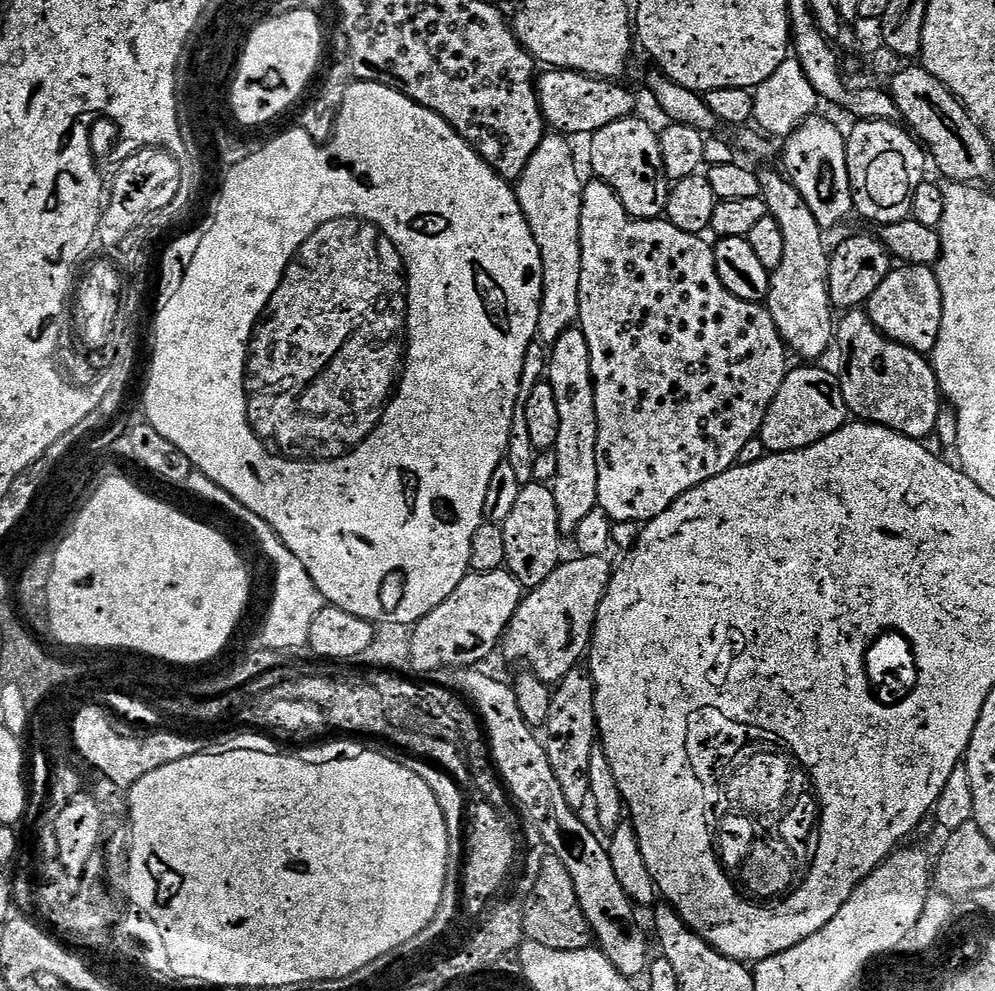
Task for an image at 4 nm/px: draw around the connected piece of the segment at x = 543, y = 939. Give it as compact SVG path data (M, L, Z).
M549 854L539 871L537 885L524 905L524 935L538 942L538 946L550 946L550 950L582 950L593 943L594 937L588 920L576 897L574 882L558 857Z

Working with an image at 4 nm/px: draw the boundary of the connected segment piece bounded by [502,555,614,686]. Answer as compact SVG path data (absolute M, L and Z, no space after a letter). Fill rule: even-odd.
M577 555L575 559L565 559L550 578L523 597L508 624L502 644L502 651L510 659L525 660L532 667L529 668L531 675L549 686L558 685L572 671L579 669L580 659L589 655L592 632L596 628L594 597L604 596L612 581L614 564L608 556Z

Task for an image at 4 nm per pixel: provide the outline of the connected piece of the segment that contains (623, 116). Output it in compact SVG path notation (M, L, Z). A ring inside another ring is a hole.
M573 70L543 71L537 79L537 92L545 123L563 135L587 137L602 130L602 126L610 126L610 122L629 119L635 113L632 111L636 108L636 100L631 90L622 85L615 79L600 79Z

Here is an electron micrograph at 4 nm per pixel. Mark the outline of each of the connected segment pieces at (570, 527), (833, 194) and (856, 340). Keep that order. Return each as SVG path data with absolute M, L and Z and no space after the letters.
M579 328L562 333L552 345L548 383L558 403L558 442L554 449L558 458L556 479L550 487L558 502L558 526L561 533L575 534L586 514L598 507L597 404L594 394L590 348Z
M813 114L805 119L797 129L787 137L784 148L784 166L789 183L802 194L803 200L810 207L811 214L814 215L820 228L831 230L840 225L850 214L853 215L853 190L850 186L848 159L846 158L847 137L840 132L839 128L820 114Z
M849 309L845 311L841 316L842 320L837 321L834 330L834 344L838 346L840 352L840 368L838 367L838 375L840 378L840 385L842 386L842 396L846 401L846 406L849 413L859 421L863 423L871 423L884 425L888 429L894 430L896 433L900 433L903 436L910 437L912 440L923 441L929 439L928 436L935 430L938 420L940 418L940 404L942 405L942 393L940 391L940 384L937 382L936 372L932 368L931 361L919 352L913 350L913 348L906 347L904 344L898 343L896 340L890 339L884 333L877 330L872 320L869 318L867 311L863 309Z

